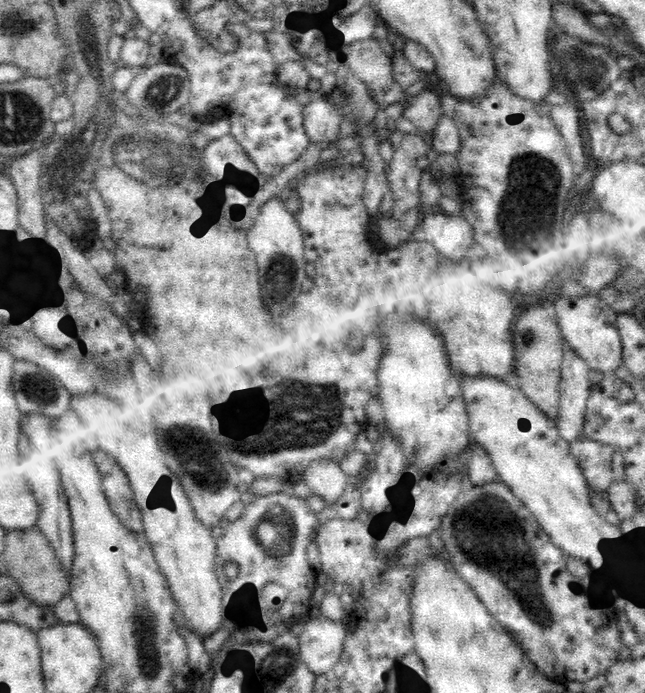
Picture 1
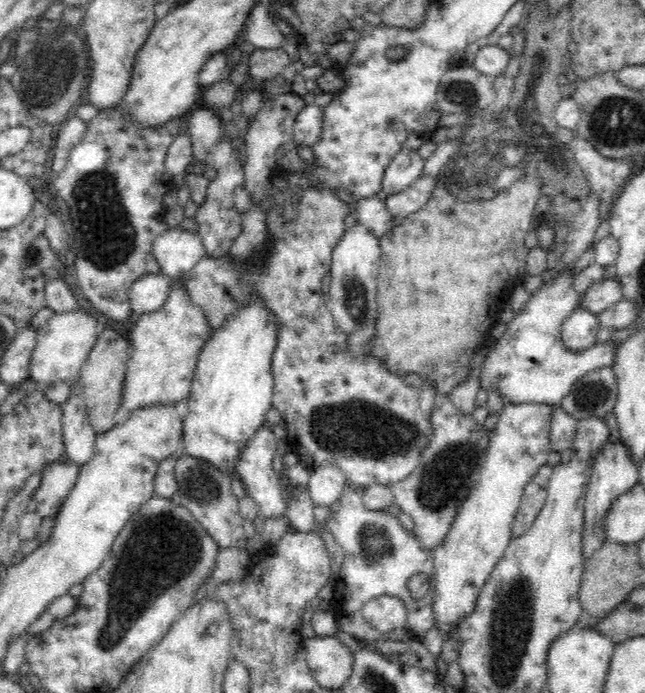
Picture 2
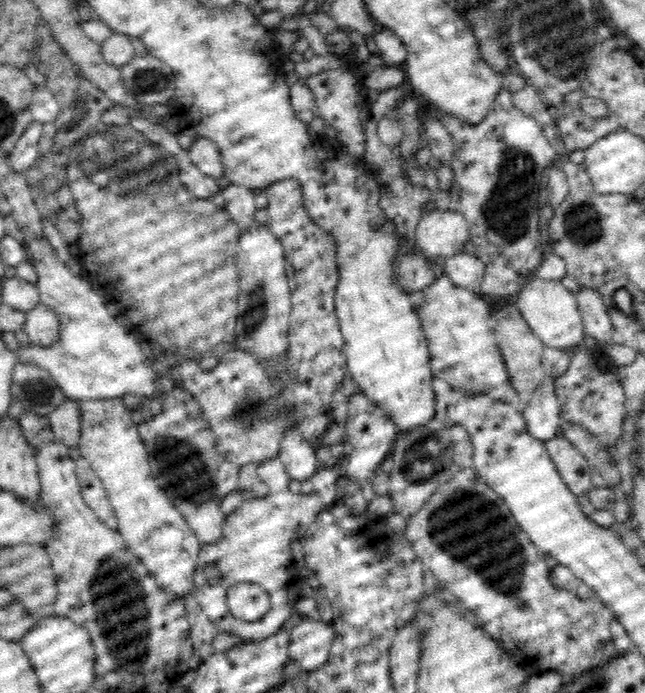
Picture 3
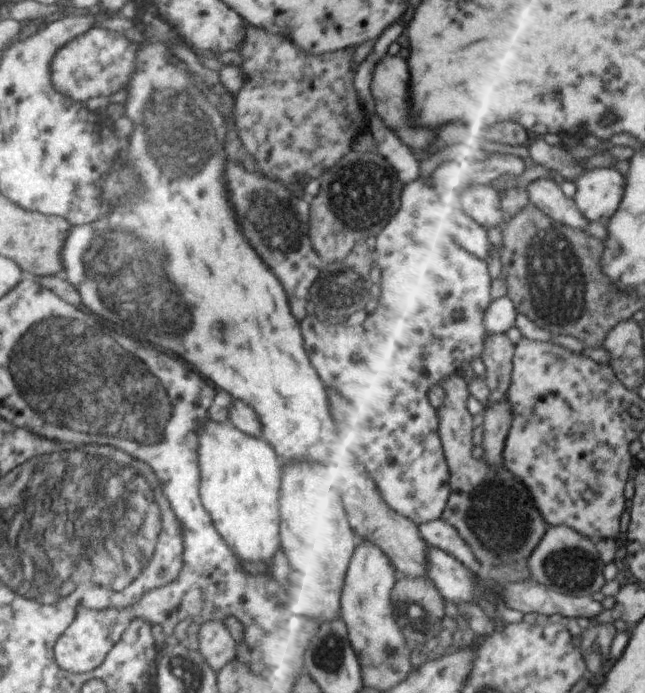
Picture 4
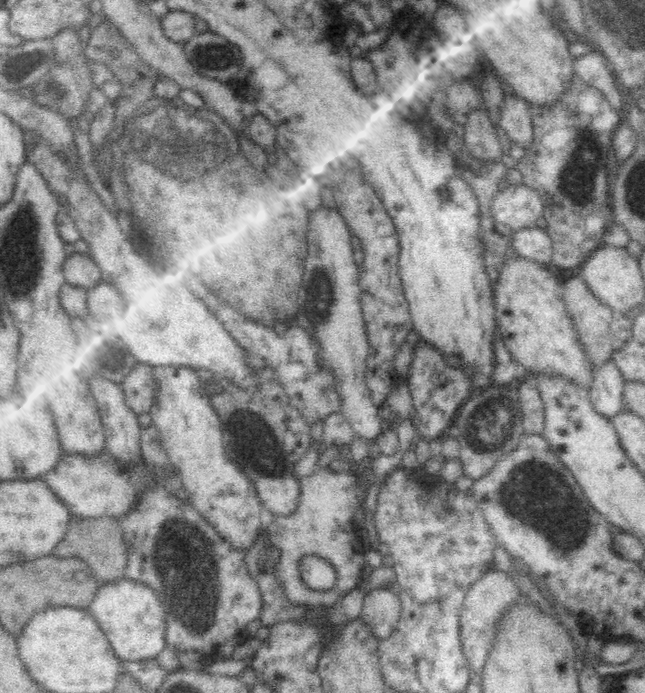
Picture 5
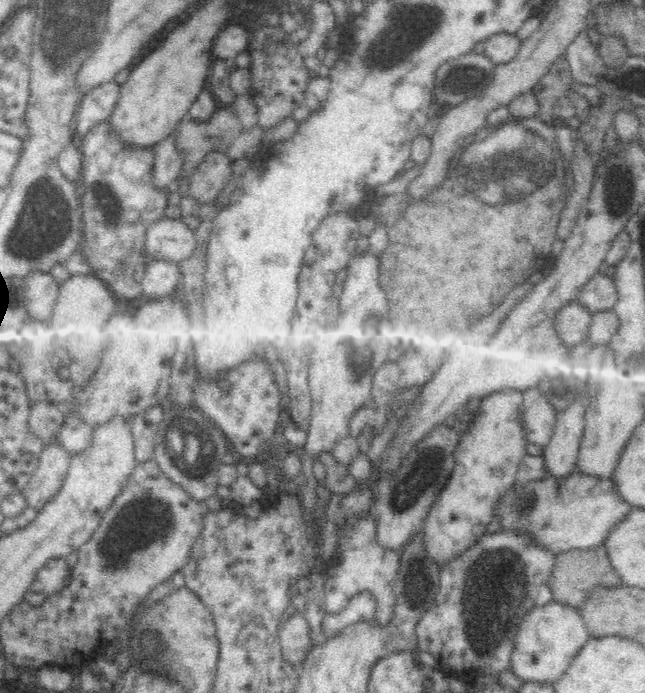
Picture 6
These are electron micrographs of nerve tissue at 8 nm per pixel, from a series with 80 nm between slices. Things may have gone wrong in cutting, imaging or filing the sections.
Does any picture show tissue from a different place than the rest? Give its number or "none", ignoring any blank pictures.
4

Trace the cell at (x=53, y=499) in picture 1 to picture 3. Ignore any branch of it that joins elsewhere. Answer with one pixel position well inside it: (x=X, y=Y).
(x=12, y=463)

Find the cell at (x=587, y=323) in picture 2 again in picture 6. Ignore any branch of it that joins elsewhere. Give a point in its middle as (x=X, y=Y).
(x=571, y=324)

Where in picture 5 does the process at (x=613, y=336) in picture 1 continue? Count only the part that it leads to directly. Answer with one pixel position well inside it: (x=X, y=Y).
(x=615, y=278)

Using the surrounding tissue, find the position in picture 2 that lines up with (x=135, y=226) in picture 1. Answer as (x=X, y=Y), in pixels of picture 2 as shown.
(x=496, y=233)

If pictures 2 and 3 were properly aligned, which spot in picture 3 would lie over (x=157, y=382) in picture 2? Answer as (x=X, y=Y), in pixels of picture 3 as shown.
(x=464, y=356)

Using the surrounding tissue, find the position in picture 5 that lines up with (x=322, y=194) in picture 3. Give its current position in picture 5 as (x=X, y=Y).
(x=391, y=161)

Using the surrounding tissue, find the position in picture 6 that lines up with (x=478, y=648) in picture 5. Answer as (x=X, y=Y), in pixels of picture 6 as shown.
(x=202, y=675)

